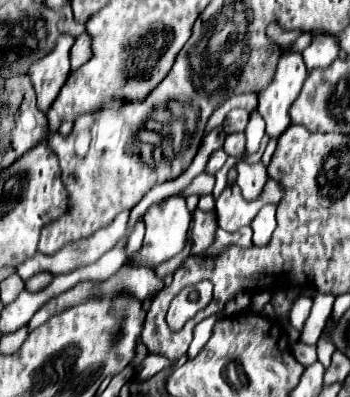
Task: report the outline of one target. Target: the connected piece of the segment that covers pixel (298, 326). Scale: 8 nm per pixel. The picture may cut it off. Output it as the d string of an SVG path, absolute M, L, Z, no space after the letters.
M298 297L298 303L294 301L292 305L292 311L290 311L290 325L296 329L296 331L302 331L306 319L308 319L308 313L312 309L312 303L308 301L308 297Z

